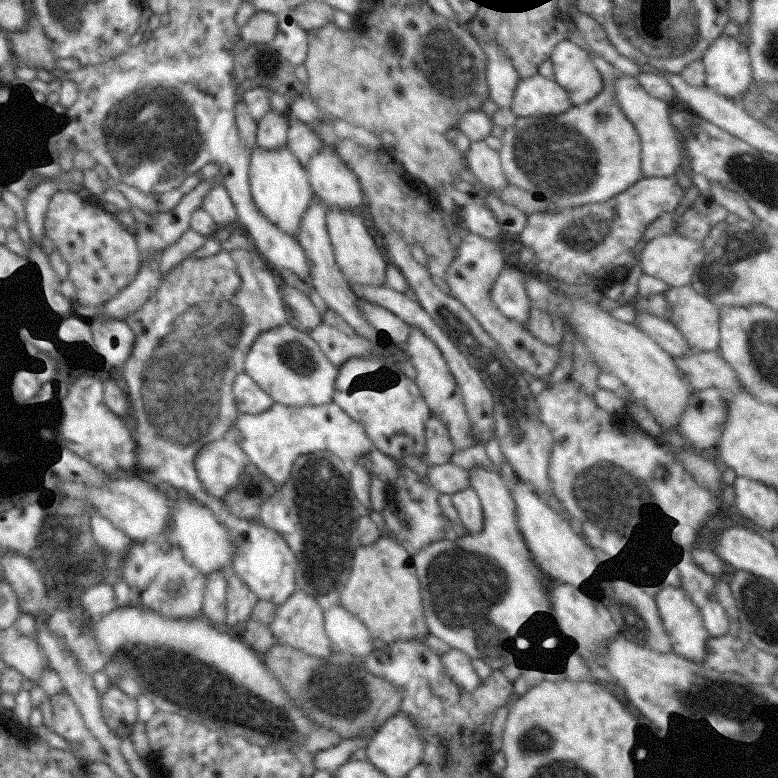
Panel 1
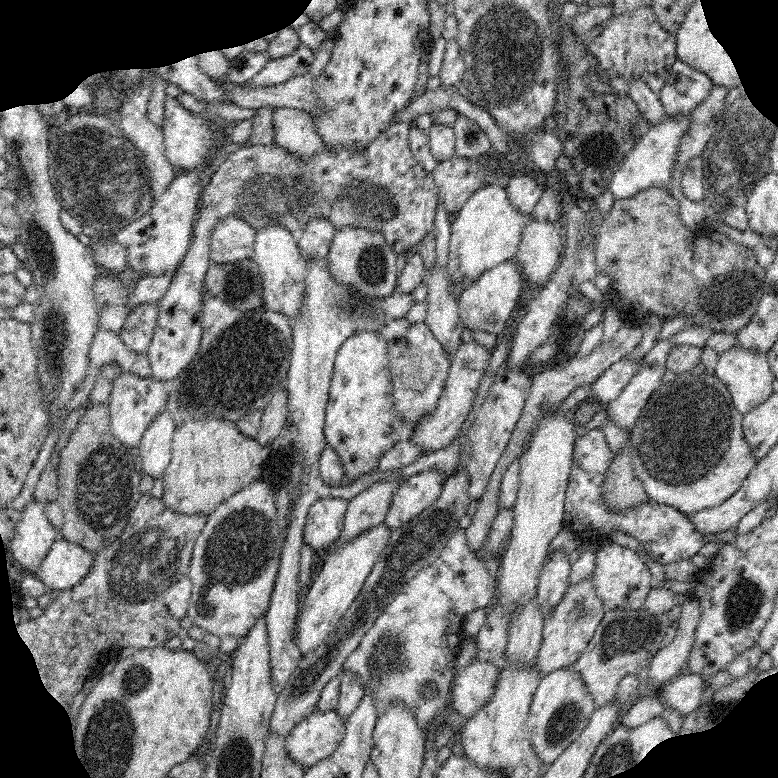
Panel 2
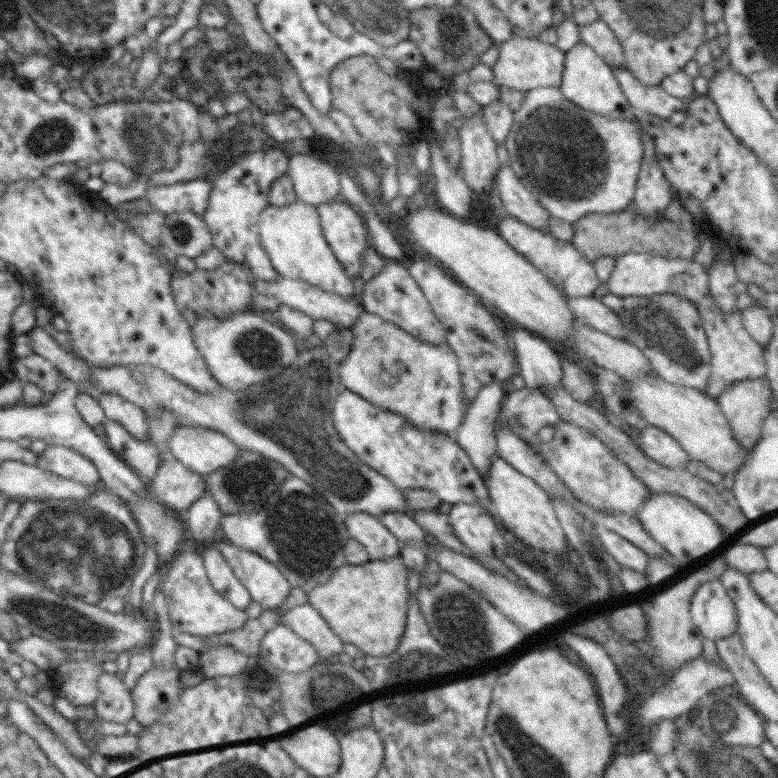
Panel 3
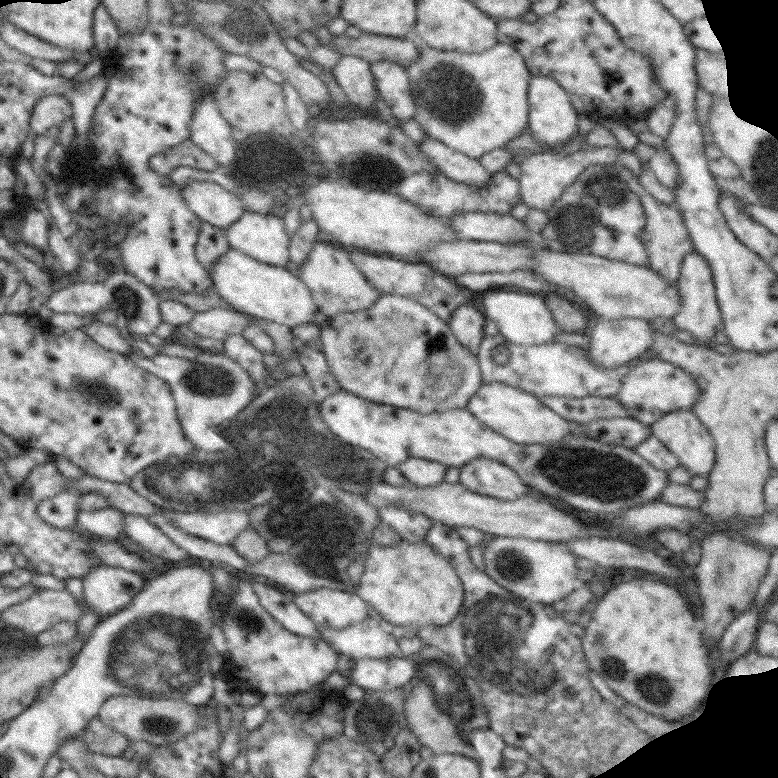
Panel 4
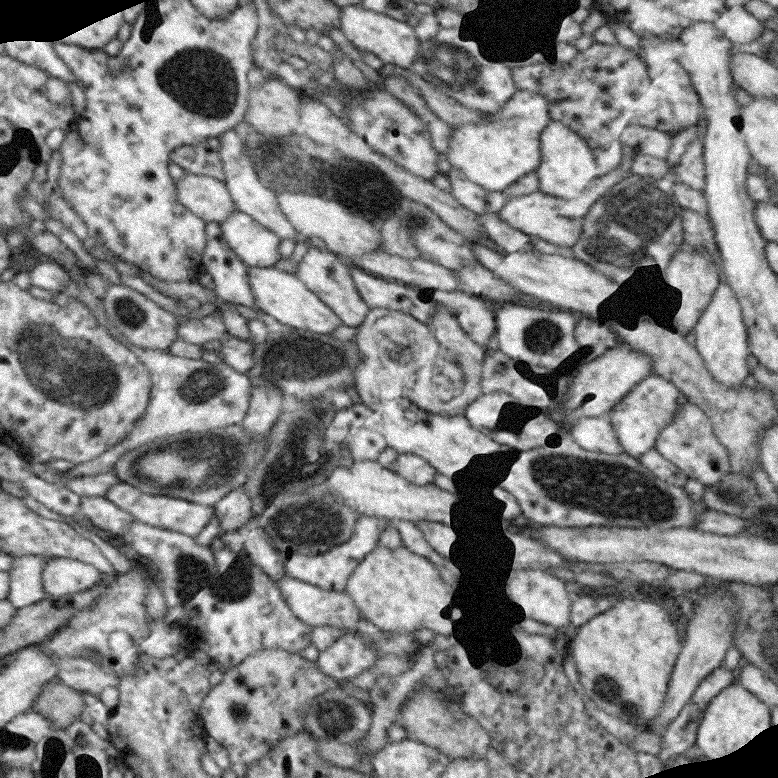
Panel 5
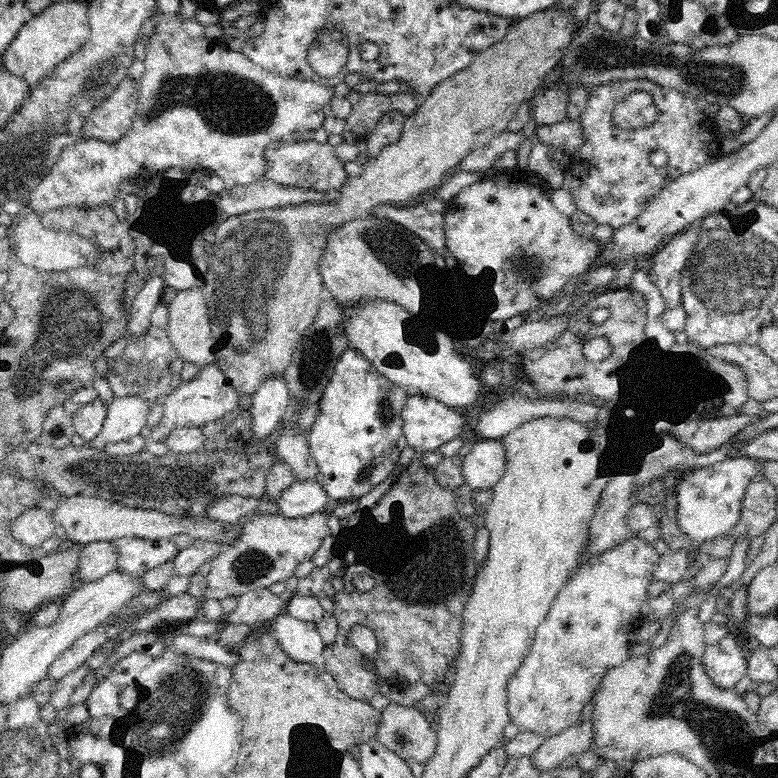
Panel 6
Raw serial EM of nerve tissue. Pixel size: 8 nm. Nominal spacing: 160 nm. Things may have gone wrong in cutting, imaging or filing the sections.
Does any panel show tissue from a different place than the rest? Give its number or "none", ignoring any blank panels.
6

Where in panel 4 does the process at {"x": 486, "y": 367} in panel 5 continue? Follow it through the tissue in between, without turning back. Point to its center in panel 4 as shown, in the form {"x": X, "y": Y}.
{"x": 558, "y": 369}

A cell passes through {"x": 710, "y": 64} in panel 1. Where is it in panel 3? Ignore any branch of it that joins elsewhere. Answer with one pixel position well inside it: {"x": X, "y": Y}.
{"x": 741, "y": 110}

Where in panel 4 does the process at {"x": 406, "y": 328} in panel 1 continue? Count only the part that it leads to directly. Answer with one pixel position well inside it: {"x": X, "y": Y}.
{"x": 221, "y": 324}

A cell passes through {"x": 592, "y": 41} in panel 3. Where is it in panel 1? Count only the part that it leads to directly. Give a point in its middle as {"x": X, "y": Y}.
{"x": 649, "y": 115}

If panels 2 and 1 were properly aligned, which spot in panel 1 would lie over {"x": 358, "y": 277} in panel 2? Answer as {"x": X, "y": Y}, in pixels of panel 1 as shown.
{"x": 284, "y": 365}

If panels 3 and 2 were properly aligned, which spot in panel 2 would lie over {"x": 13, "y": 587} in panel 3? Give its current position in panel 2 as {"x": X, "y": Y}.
{"x": 28, "y": 136}

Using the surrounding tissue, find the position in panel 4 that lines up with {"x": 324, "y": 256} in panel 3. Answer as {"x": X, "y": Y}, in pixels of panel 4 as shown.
{"x": 269, "y": 273}

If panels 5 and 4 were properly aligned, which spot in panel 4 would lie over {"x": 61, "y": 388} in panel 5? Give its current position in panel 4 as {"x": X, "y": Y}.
{"x": 79, "y": 405}

